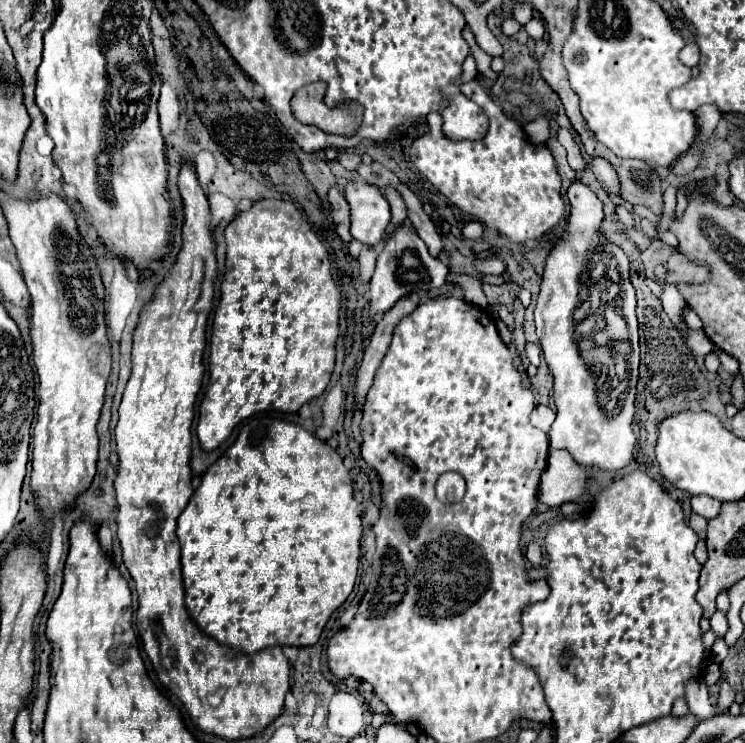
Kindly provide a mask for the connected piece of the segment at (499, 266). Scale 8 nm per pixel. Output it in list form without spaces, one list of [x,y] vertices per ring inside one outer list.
[[[474,260],[474,266],[480,274],[504,276],[504,272],[506,272],[506,264],[502,260]]]

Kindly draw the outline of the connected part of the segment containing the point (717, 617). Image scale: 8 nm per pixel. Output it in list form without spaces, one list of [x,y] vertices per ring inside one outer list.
[[[716,612],[712,618],[710,618],[710,628],[714,630],[716,636],[724,636],[726,630],[728,630],[728,622],[726,622],[726,614],[724,612]]]

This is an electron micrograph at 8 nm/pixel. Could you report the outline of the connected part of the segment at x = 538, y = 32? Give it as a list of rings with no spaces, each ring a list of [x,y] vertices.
[[[532,18],[524,28],[526,28],[528,36],[534,38],[534,40],[540,40],[540,38],[544,36],[544,24],[542,24],[538,18]]]

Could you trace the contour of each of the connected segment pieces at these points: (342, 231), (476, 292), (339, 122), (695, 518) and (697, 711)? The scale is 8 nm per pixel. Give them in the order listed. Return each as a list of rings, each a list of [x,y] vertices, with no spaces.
[[[332,186],[328,190],[328,200],[332,206],[332,218],[334,218],[338,236],[344,242],[350,242],[352,240],[352,236],[350,236],[350,210],[348,210],[348,202],[346,202],[342,190],[338,186]]]
[[[460,276],[460,278],[458,278],[458,284],[464,288],[464,298],[466,298],[466,302],[476,304],[476,306],[480,306],[480,308],[486,308],[486,306],[488,306],[488,300],[484,298],[484,292],[482,292],[482,284],[488,284],[488,282],[484,282],[484,276],[480,276],[480,278]]]
[[[314,82],[300,88],[290,102],[294,118],[298,118],[302,124],[314,124],[330,134],[354,136],[360,128],[364,108],[356,102],[344,102],[336,108],[328,108],[324,104],[324,92],[324,82]]]
[[[692,514],[692,516],[690,516],[690,528],[696,532],[696,536],[698,536],[700,540],[706,538],[706,520],[704,520],[702,516]]]
[[[696,678],[696,680],[688,682],[686,702],[690,706],[690,712],[698,718],[710,718],[718,710],[718,704],[710,702],[710,694],[702,692],[702,678]]]

